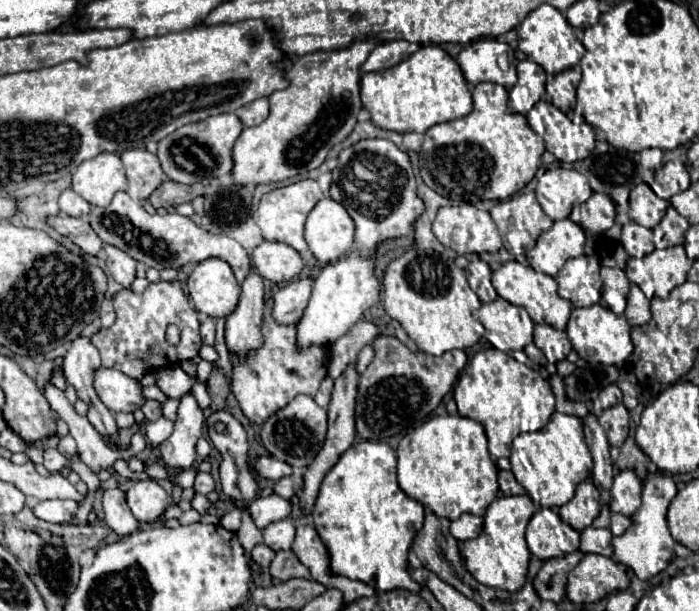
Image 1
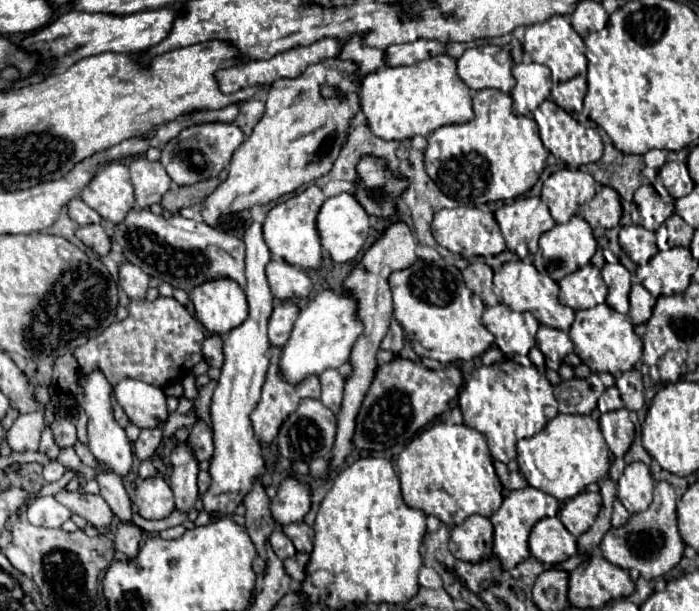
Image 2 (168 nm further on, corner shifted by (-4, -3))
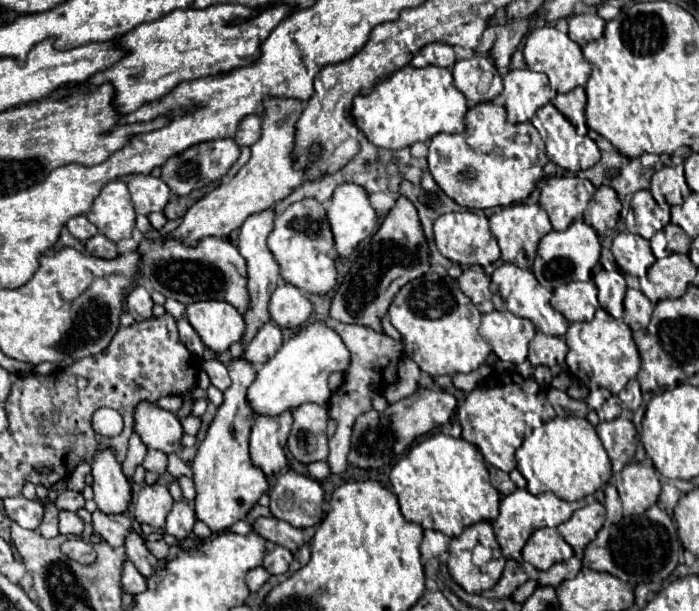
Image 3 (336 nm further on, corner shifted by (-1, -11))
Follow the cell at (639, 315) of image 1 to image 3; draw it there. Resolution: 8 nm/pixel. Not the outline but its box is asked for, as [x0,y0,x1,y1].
[623,290,653,330]

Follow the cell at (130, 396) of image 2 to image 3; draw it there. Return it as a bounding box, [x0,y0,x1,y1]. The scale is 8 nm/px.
[135,402,183,454]

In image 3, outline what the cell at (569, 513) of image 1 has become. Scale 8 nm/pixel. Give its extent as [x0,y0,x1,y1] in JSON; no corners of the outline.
[559,502,605,550]

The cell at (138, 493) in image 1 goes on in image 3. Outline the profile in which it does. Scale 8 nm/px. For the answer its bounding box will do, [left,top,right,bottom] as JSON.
[133,484,173,528]

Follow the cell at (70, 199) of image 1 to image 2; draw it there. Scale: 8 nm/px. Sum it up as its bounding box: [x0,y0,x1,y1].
[68,196,102,226]

